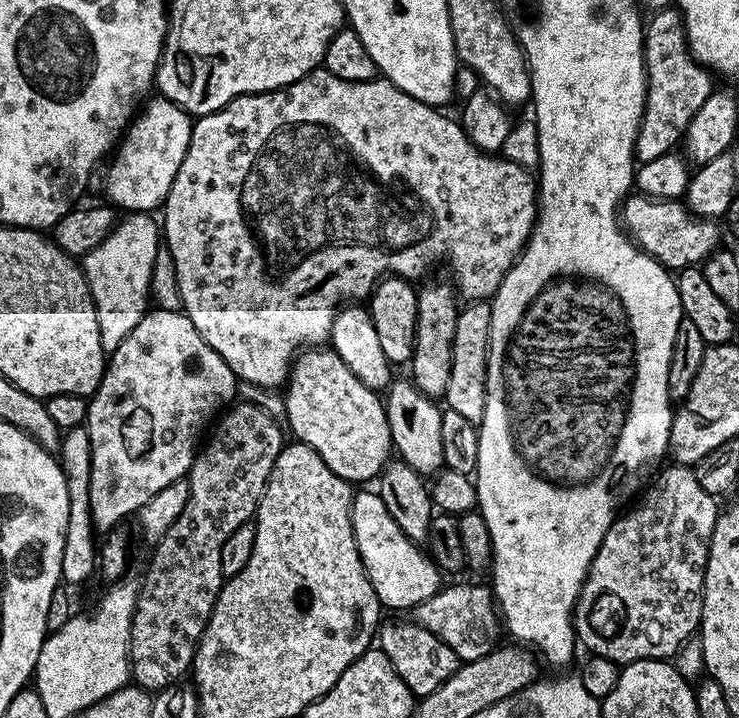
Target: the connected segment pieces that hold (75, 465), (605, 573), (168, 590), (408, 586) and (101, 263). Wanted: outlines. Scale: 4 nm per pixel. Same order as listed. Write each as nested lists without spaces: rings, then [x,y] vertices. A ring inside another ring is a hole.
[[[87,427],[69,428],[63,433],[58,449],[60,468],[66,478],[68,495],[68,517],[66,518],[66,538],[62,546],[62,570],[60,579],[65,585],[84,584],[98,568],[98,529],[92,522],[88,505],[88,487],[92,469],[92,451]]]
[[[661,467],[639,499],[627,509],[629,512],[617,515],[612,521],[594,554],[584,585],[580,587],[580,596],[576,599],[574,627],[577,641],[583,647],[585,644],[591,655],[610,658],[621,666],[633,664],[635,660],[675,657],[700,627],[704,575],[718,515],[718,500],[702,490],[691,467],[671,467]]]
[[[256,402],[233,403],[215,424],[207,433],[192,462],[192,468],[188,471],[186,506],[166,530],[166,534],[155,541],[156,553],[144,572],[144,581],[141,579],[138,584],[136,609],[130,626],[128,662],[135,687],[143,688],[149,694],[171,688],[189,675],[196,647],[206,630],[208,619],[214,610],[214,602],[226,579],[220,572],[222,542],[226,542],[226,538],[230,538],[230,534],[234,534],[238,526],[249,523],[255,517],[262,494],[268,489],[268,479],[274,470],[274,462],[286,443],[286,437],[280,433],[281,425],[274,418],[270,418],[270,414],[266,414],[266,410],[262,410]]]
[[[357,491],[352,498],[352,524],[356,545],[364,563],[364,573],[374,586],[381,605],[388,608],[405,608],[411,610],[417,604],[426,602],[442,587],[442,573],[427,555],[424,556],[421,545],[416,544],[402,530],[398,530],[398,522],[390,518],[390,510],[386,510],[386,502],[382,502],[379,491]]]
[[[134,212],[125,217],[125,220],[123,217],[119,221],[118,227],[111,236],[107,236],[101,244],[94,246],[94,250],[90,250],[82,257],[82,271],[88,280],[88,289],[92,291],[92,301],[96,307],[102,346],[105,353],[108,354],[120,345],[122,338],[126,338],[130,334],[130,330],[134,330],[134,326],[138,326],[138,322],[144,317],[145,312],[149,311],[152,271],[156,255],[162,246],[161,225],[157,221],[155,224],[151,220],[153,218],[151,215]]]

